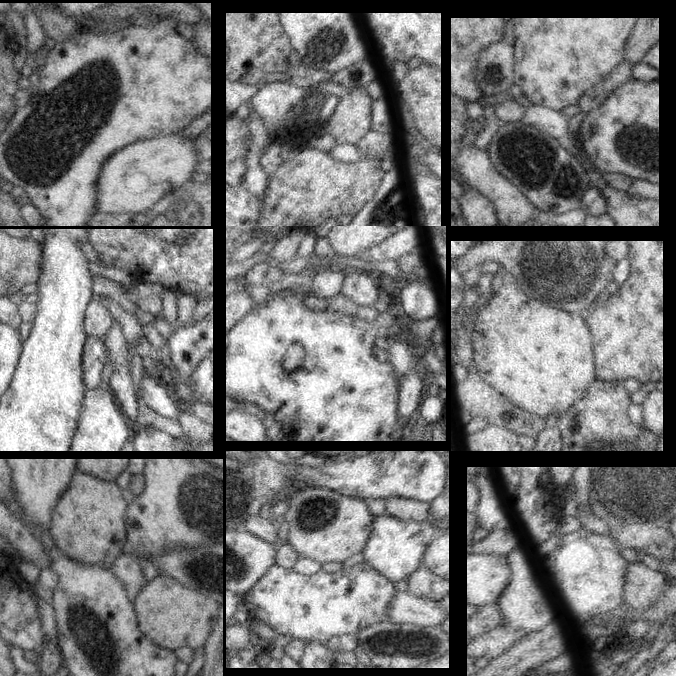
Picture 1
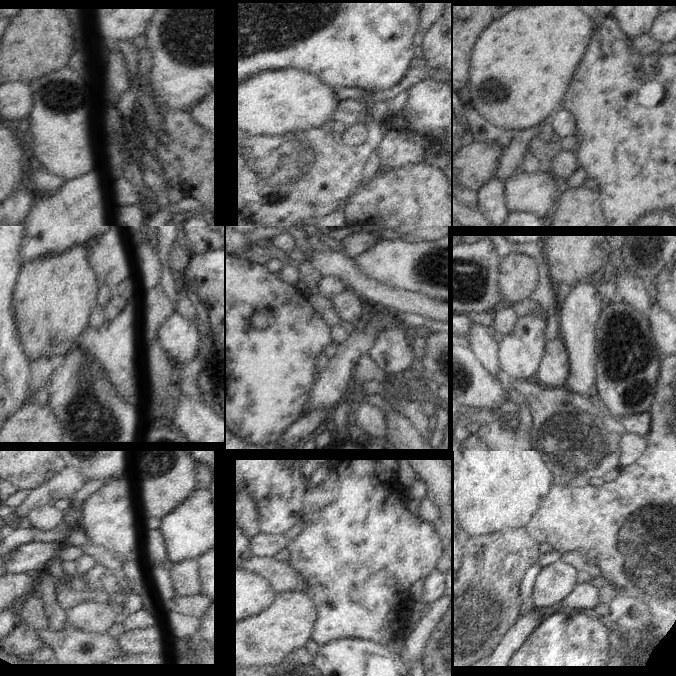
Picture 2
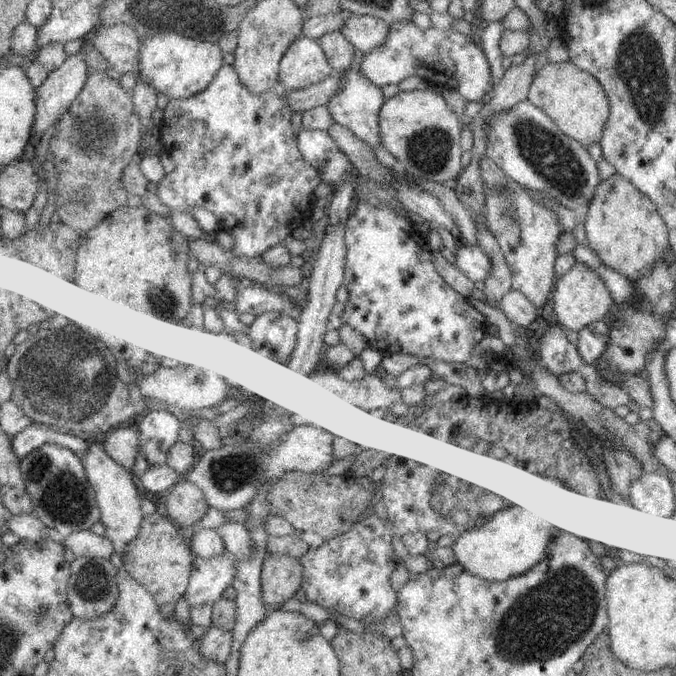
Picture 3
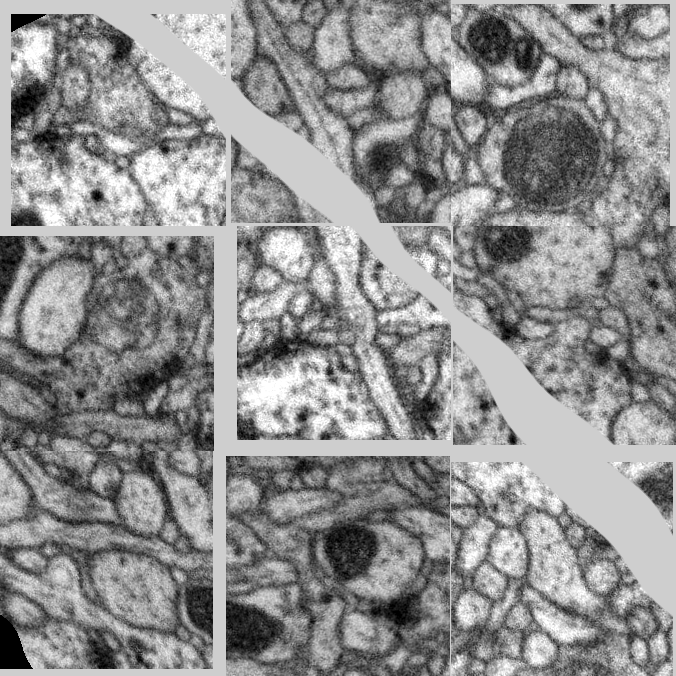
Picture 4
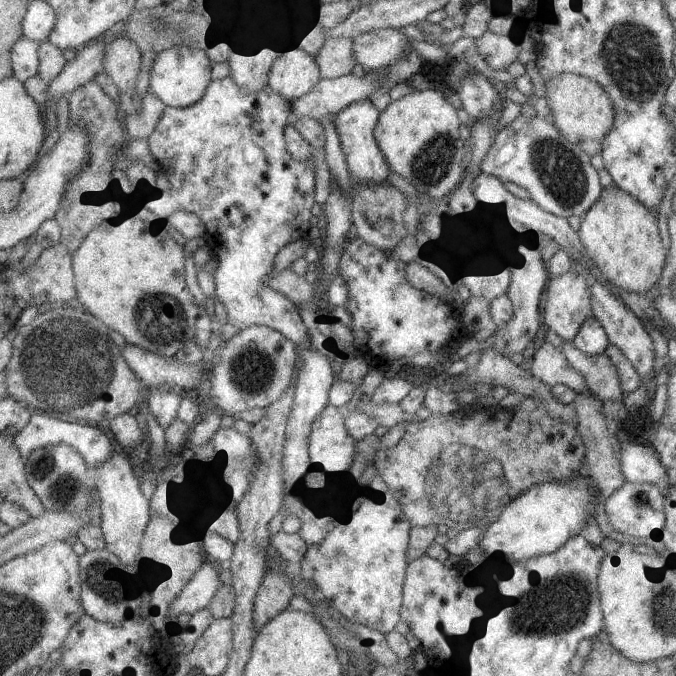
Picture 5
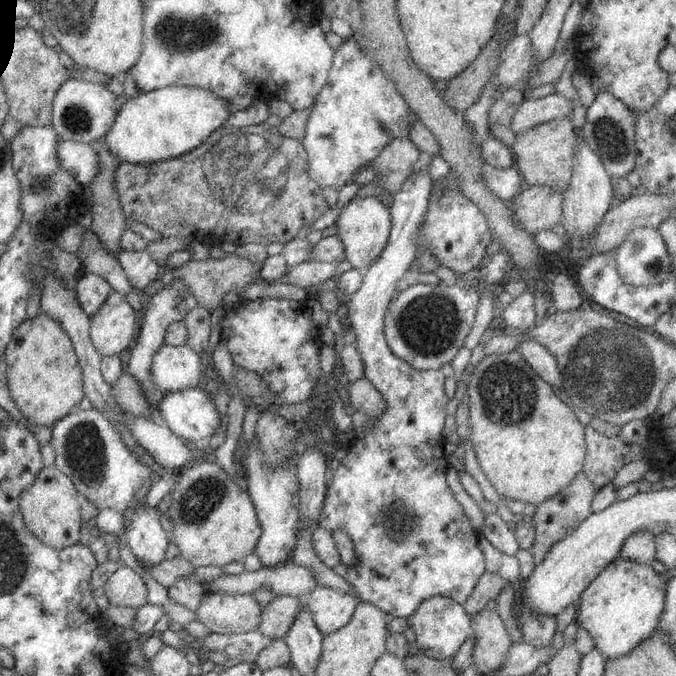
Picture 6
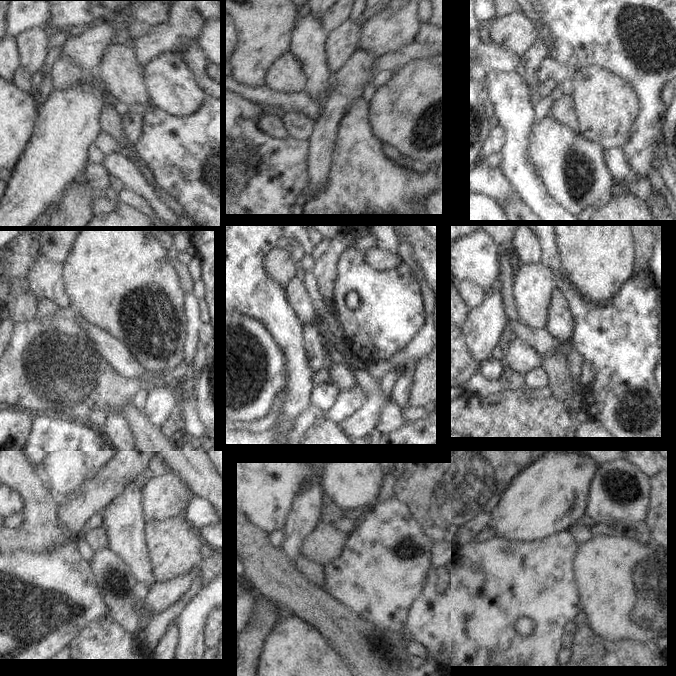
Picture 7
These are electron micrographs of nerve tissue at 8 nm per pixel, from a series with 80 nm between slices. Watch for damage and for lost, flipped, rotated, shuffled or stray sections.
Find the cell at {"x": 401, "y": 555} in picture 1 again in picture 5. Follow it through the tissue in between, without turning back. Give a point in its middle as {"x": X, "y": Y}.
{"x": 354, "y": 125}

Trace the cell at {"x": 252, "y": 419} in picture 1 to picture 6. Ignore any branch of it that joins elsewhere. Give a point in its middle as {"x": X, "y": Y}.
{"x": 175, "y": 367}

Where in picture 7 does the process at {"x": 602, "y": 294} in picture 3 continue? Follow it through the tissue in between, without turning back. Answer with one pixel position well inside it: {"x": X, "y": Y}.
{"x": 534, "y": 285}

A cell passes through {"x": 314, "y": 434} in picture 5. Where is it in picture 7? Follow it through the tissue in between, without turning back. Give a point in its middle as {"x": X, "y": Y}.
{"x": 352, "y": 477}

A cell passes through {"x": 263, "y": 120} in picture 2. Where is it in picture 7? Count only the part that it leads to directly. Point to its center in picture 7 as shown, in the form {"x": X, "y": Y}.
{"x": 549, "y": 497}

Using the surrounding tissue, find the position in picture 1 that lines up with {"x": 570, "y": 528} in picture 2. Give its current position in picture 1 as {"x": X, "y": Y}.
{"x": 637, "y": 354}

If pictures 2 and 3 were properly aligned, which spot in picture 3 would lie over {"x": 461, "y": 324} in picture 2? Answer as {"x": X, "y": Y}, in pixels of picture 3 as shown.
{"x": 223, "y": 430}

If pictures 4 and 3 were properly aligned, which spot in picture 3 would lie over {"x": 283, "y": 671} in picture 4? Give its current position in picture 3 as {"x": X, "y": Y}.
{"x": 545, "y": 101}

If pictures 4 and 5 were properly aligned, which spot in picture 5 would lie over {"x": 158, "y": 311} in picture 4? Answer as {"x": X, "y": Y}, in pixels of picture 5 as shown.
{"x": 434, "y": 469}

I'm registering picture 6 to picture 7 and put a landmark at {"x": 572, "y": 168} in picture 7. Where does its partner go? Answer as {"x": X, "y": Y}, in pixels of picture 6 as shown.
{"x": 89, "y": 453}

